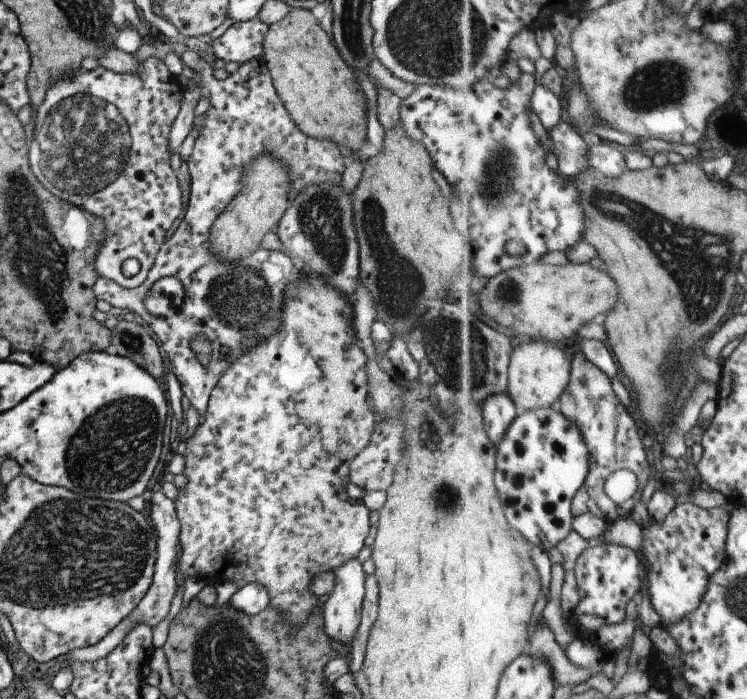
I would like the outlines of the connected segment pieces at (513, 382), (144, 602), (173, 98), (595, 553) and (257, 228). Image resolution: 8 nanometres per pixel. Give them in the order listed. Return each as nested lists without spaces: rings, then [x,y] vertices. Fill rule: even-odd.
[[[532,340],[521,343],[512,354],[512,364],[509,365],[509,396],[513,398],[519,414],[537,408],[547,408],[560,403],[560,396],[571,382],[573,357],[565,356],[564,343],[547,342],[547,340]]]
[[[162,491],[153,492],[151,498],[149,498],[149,518],[152,522],[152,527],[156,531],[156,559],[153,566],[152,581],[145,592],[145,596],[137,603],[137,606],[117,623],[117,626],[113,626],[99,642],[96,642],[93,646],[88,646],[80,649],[73,649],[67,654],[68,664],[94,661],[103,658],[106,654],[109,654],[123,638],[125,634],[135,626],[135,624],[147,624],[149,628],[153,628],[156,624],[159,624],[161,620],[167,616],[169,612],[169,604],[173,600],[173,594],[175,589],[180,583],[177,571],[177,560],[179,556],[179,536],[180,524],[176,517],[174,508],[174,502],[171,502],[169,498],[162,493]]]
[[[149,56],[143,62],[139,63],[137,74],[114,73],[98,66],[89,71],[84,71],[83,69],[73,70],[71,74],[57,78],[45,90],[43,101],[37,107],[36,116],[33,118],[32,141],[29,142],[29,148],[27,148],[27,162],[32,174],[37,178],[37,182],[45,190],[49,190],[53,196],[57,196],[62,201],[81,208],[81,210],[86,210],[89,214],[99,216],[103,220],[103,226],[105,226],[107,234],[105,234],[105,238],[97,246],[97,254],[93,260],[93,266],[98,277],[112,280],[119,288],[132,289],[141,286],[153,264],[159,247],[165,242],[165,232],[167,232],[171,224],[175,222],[175,218],[179,216],[179,212],[181,212],[181,192],[179,191],[177,178],[171,167],[169,167],[170,154],[167,150],[168,132],[179,112],[181,96],[183,96],[183,89],[178,84],[176,77],[167,70],[167,67],[163,64],[163,60]],[[128,258],[135,258],[139,263],[138,273],[129,278],[123,276],[121,273],[121,265]]]
[[[601,543],[597,548],[587,547],[578,556],[574,565],[574,576],[580,603],[572,614],[572,620],[579,626],[580,635],[593,636],[599,628],[625,620],[627,604],[641,588],[642,570],[638,554],[617,544]]]
[[[261,154],[245,166],[243,188],[231,202],[227,203],[221,214],[212,222],[209,230],[211,254],[227,262],[241,260],[259,249],[263,236],[279,222],[279,218],[283,216],[289,204],[287,202],[289,172],[281,162],[271,160],[269,154]]]

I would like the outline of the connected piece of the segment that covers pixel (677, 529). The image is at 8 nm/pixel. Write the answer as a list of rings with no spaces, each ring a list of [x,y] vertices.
[[[681,499],[664,522],[651,523],[643,529],[646,590],[664,628],[675,626],[699,608],[709,580],[727,564],[731,516],[725,508],[705,510],[689,499]]]

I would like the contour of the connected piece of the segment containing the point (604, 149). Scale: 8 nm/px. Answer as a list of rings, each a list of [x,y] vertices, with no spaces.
[[[601,142],[591,145],[587,148],[587,158],[589,158],[591,167],[611,176],[611,178],[617,178],[619,174],[623,174],[627,170],[624,149],[617,144],[613,146],[613,144]]]

